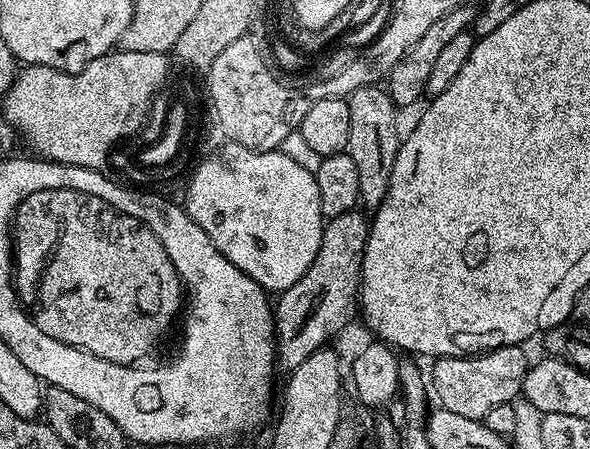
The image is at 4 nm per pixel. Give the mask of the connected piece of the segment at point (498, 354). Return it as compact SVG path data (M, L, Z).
M508 344L484 354L443 356L432 361L431 392L440 407L451 410L463 418L484 421L491 410L500 404L512 405L516 396L522 395L525 376L529 373L531 360L525 357L524 347Z

